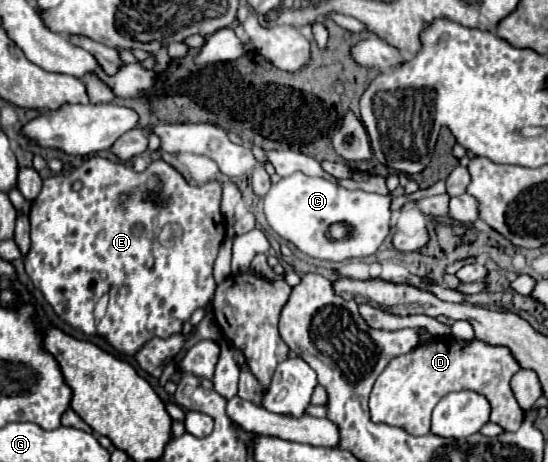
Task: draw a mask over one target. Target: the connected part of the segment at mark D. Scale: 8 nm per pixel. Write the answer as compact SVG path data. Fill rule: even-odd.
M436 336L430 342L418 344L404 356L392 358L392 362L378 376L368 408L372 422L398 426L412 436L428 434L430 414L436 406L436 398L450 392L472 390L484 394L490 402L490 422L498 424L506 432L514 432L524 422L524 410L518 406L510 378L520 370L520 364L506 346L490 346L482 340L454 340L452 336Z

